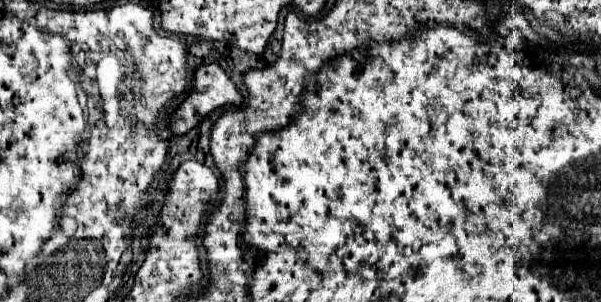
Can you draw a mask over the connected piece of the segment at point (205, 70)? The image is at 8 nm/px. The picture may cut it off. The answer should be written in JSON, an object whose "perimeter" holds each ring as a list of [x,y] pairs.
{"perimeter":[[[204,64],[194,74],[194,92],[172,116],[172,132],[186,134],[222,106],[240,106],[242,94],[218,64]]]}

